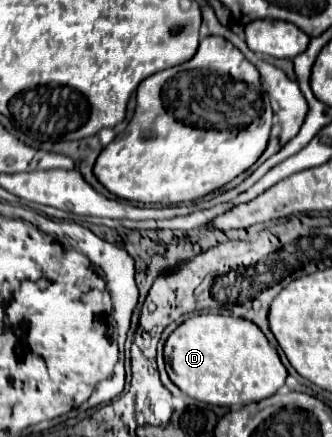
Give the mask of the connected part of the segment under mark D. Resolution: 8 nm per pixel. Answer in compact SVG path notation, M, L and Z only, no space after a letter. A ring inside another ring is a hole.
M196 315L186 319L166 341L164 359L168 375L176 387L180 387L188 397L208 403L208 405L248 405L250 401L260 401L272 397L286 381L288 373L282 365L278 351L268 343L258 325L248 319L236 319L228 315Z

